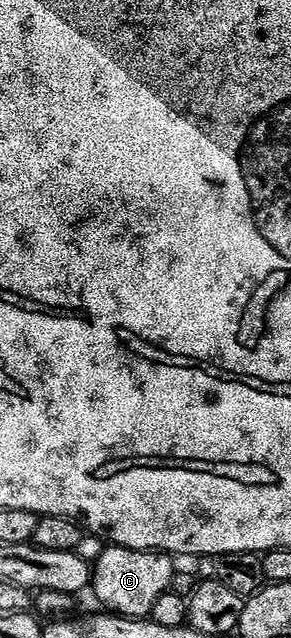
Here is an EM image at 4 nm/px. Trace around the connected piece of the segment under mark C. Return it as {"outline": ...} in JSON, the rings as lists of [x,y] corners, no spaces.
{"outline":[[[107,545],[93,563],[93,592],[108,612],[128,619],[150,616],[157,597],[172,590],[176,560],[162,551],[138,551],[128,547]]]}

